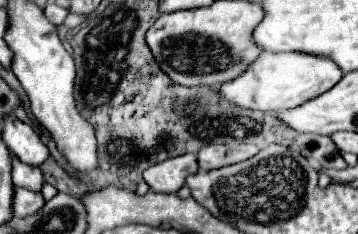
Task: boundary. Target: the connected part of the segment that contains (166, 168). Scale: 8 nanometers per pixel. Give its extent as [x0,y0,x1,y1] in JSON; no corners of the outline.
[143,154,199,194]

